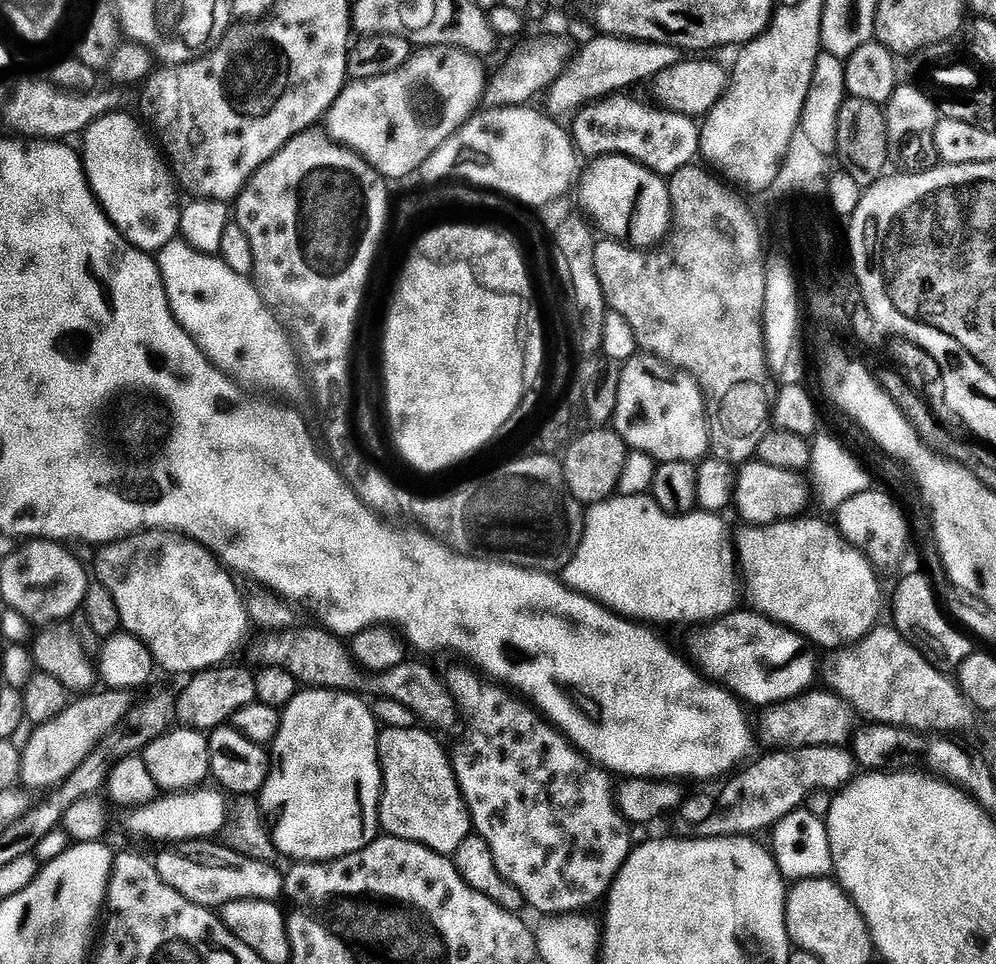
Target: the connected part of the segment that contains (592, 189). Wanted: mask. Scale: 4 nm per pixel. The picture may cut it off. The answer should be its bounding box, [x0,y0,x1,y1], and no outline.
[579,155,672,250]

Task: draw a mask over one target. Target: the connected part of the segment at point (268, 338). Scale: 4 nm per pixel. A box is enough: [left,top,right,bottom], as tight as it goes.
[158,238,293,390]

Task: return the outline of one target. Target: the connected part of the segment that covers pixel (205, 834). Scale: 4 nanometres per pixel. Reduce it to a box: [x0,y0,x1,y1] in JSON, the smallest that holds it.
[127,786,230,842]

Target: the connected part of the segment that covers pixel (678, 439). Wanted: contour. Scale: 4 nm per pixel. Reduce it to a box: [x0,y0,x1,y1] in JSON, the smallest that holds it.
[614,359,710,462]

